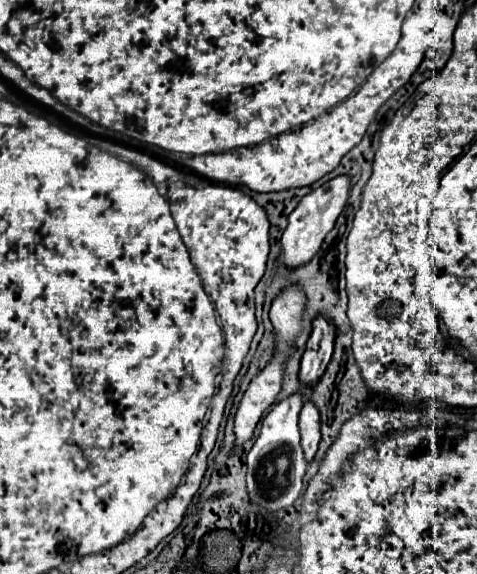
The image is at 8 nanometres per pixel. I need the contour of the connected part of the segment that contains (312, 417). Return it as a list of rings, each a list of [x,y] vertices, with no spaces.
[[[307,401],[301,409],[299,415],[299,431],[301,431],[301,447],[305,453],[305,459],[311,463],[311,459],[317,453],[317,445],[321,441],[321,433],[319,433],[319,411],[317,407]]]

